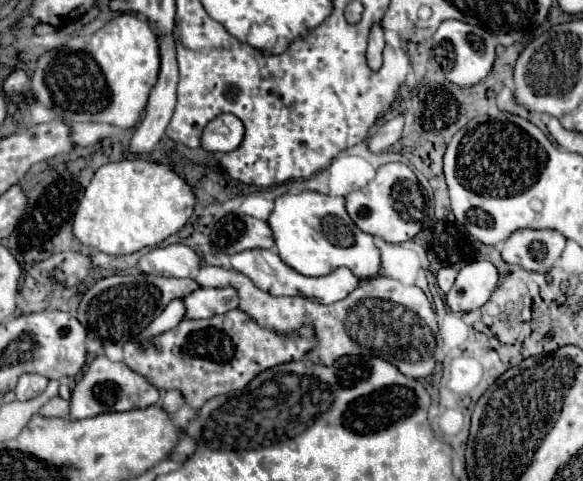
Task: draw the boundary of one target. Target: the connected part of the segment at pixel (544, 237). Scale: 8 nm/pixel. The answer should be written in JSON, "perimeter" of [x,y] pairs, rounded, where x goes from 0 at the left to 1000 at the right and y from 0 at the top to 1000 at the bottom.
{"perimeter":[[[887,478],[863,507],[859,532],[873,549],[887,549],[904,565],[935,570],[966,528],[969,495],[952,478]]]}

